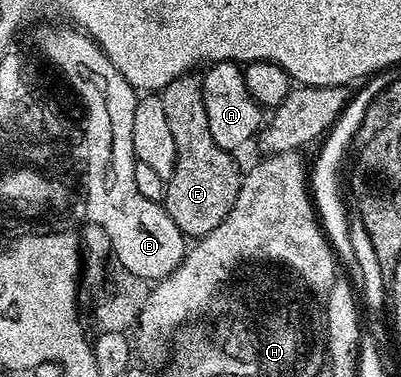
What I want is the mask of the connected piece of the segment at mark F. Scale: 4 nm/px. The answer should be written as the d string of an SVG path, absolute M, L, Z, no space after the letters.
M199 75L179 77L161 90L161 104L169 122L169 131L177 147L173 175L161 202L177 223L177 227L191 239L198 239L213 231L229 215L237 199L241 168L228 150L217 147L213 131L209 131L209 115L205 115L203 78Z

